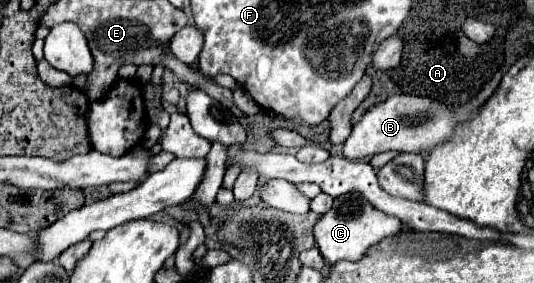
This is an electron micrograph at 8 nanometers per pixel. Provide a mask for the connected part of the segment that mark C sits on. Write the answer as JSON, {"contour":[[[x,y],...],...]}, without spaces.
{"contour":[[[356,193],[336,197],[334,205],[330,211],[326,211],[314,225],[314,237],[320,247],[322,257],[326,259],[328,265],[334,265],[342,259],[346,261],[360,261],[360,257],[366,255],[370,245],[376,245],[384,237],[390,237],[400,231],[400,219],[380,213],[374,205],[364,201],[362,197],[356,197]]]}

